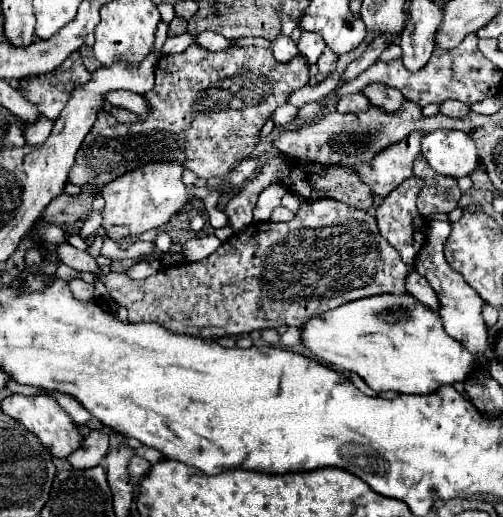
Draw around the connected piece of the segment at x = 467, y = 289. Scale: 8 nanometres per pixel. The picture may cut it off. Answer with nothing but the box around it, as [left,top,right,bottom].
[415,220,487,356]

